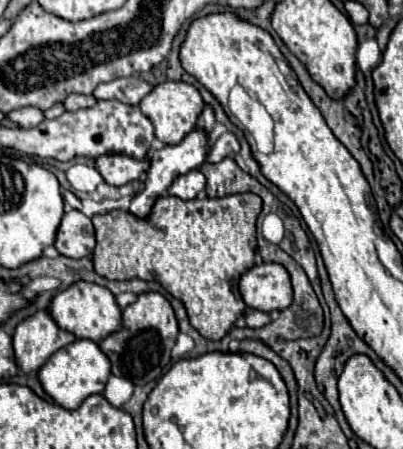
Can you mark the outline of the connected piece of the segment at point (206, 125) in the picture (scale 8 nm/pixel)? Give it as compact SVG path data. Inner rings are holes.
M205 106L205 110L201 112L199 120L197 120L197 130L203 130L205 134L209 134L213 130L213 124L215 124L215 116L213 116L213 110L209 106Z

